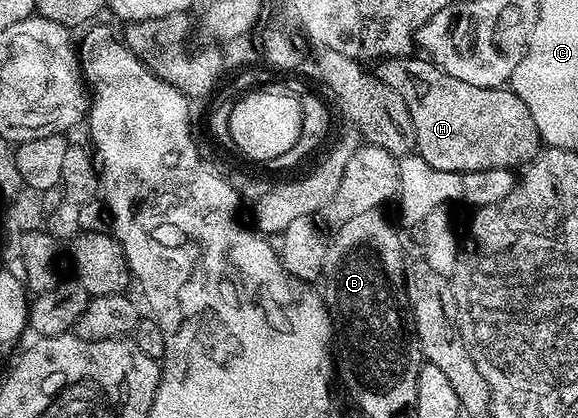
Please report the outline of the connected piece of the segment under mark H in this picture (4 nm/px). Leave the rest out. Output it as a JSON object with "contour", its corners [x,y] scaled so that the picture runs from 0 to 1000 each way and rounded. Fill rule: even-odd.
{"contour":[[[697,136],[692,141],[663,141],[652,153],[651,177],[664,203],[685,213],[713,270],[716,301],[716,347],[720,368],[740,395],[758,407],[817,409],[841,404],[903,404],[924,388],[934,368],[941,335],[913,270],[913,251],[900,242],[891,218],[875,208],[825,208],[796,194],[746,151],[735,136]]]}

